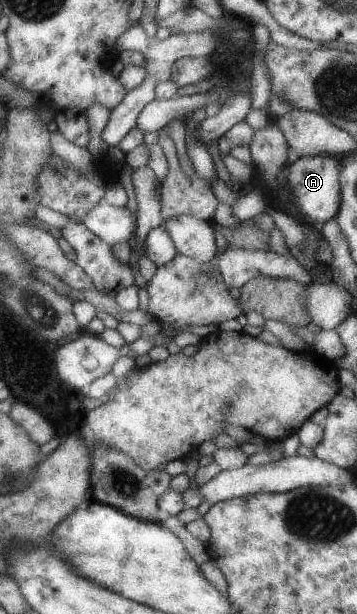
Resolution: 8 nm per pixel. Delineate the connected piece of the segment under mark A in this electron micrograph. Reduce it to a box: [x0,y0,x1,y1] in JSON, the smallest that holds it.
[287,155,341,225]

